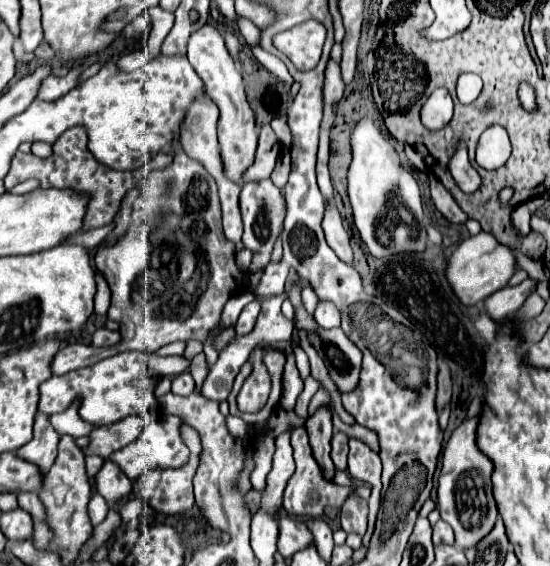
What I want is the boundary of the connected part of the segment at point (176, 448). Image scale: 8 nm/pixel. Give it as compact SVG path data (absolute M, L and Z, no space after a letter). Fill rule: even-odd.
M161 419L161 421L155 421L149 427L145 427L143 433L133 443L129 443L127 447L111 453L107 457L107 461L115 463L131 481L137 479L147 469L153 469L153 467L163 467L165 469L165 467L185 465L185 461L189 459L189 449L181 441L179 427L181 427L181 419Z

